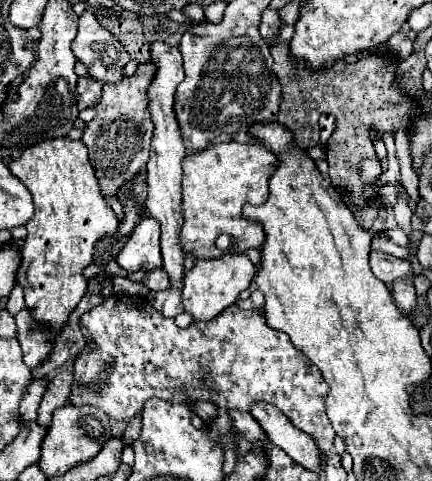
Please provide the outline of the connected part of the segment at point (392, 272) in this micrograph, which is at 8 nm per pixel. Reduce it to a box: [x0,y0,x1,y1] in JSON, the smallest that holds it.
[370,250,412,286]

